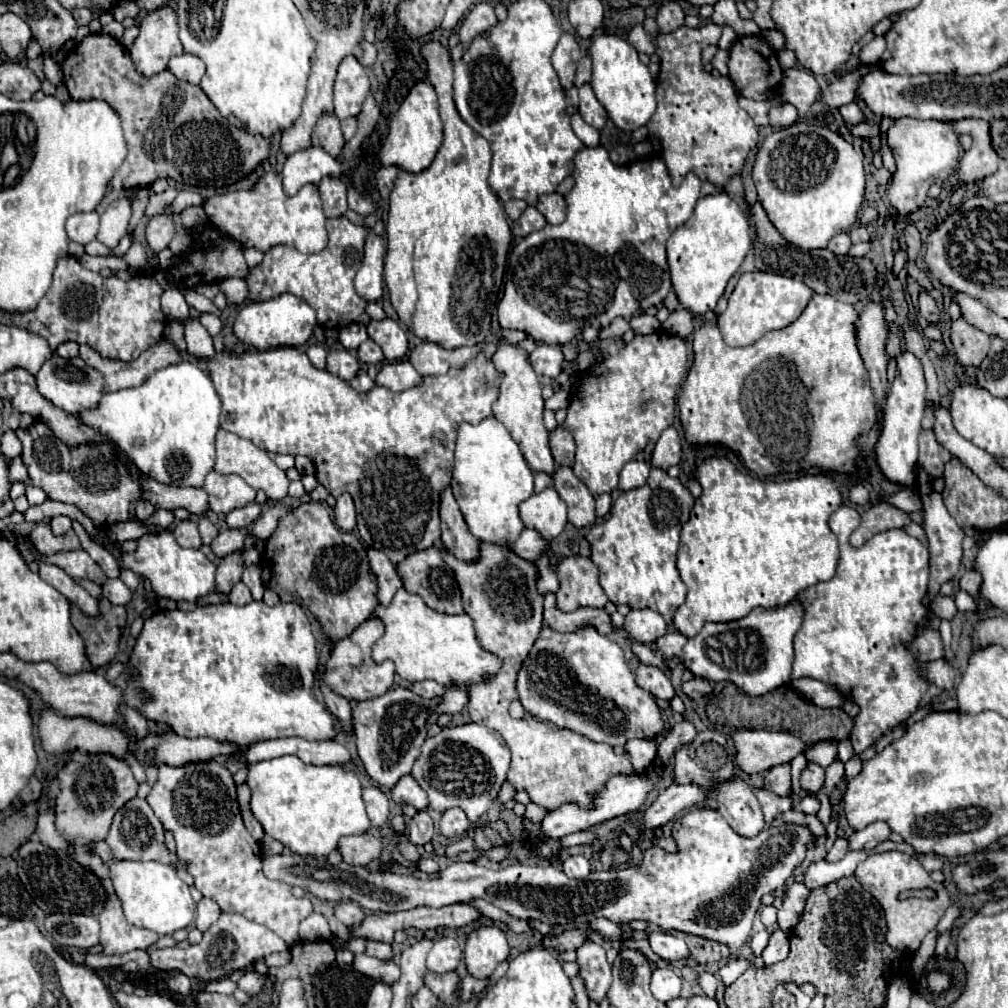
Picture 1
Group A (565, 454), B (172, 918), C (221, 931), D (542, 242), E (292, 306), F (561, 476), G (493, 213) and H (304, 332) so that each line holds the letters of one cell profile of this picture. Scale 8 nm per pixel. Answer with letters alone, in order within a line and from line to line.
A
B
C
D
E H
F
G

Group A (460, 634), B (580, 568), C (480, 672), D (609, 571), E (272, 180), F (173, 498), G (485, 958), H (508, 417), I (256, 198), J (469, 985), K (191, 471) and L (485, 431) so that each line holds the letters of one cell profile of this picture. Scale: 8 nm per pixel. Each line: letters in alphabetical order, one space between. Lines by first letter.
A C
B
D
E I
F
G
H
J
K
L

